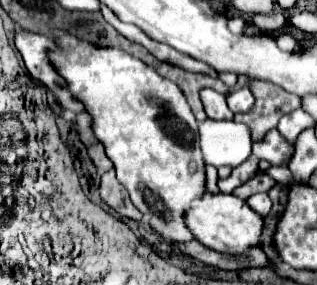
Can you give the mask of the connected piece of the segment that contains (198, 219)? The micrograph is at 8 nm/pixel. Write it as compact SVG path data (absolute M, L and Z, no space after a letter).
M206 194L204 198L196 200L186 214L186 224L200 244L226 254L246 254L248 250L256 248L264 230L264 218L254 212L246 200L234 194Z

